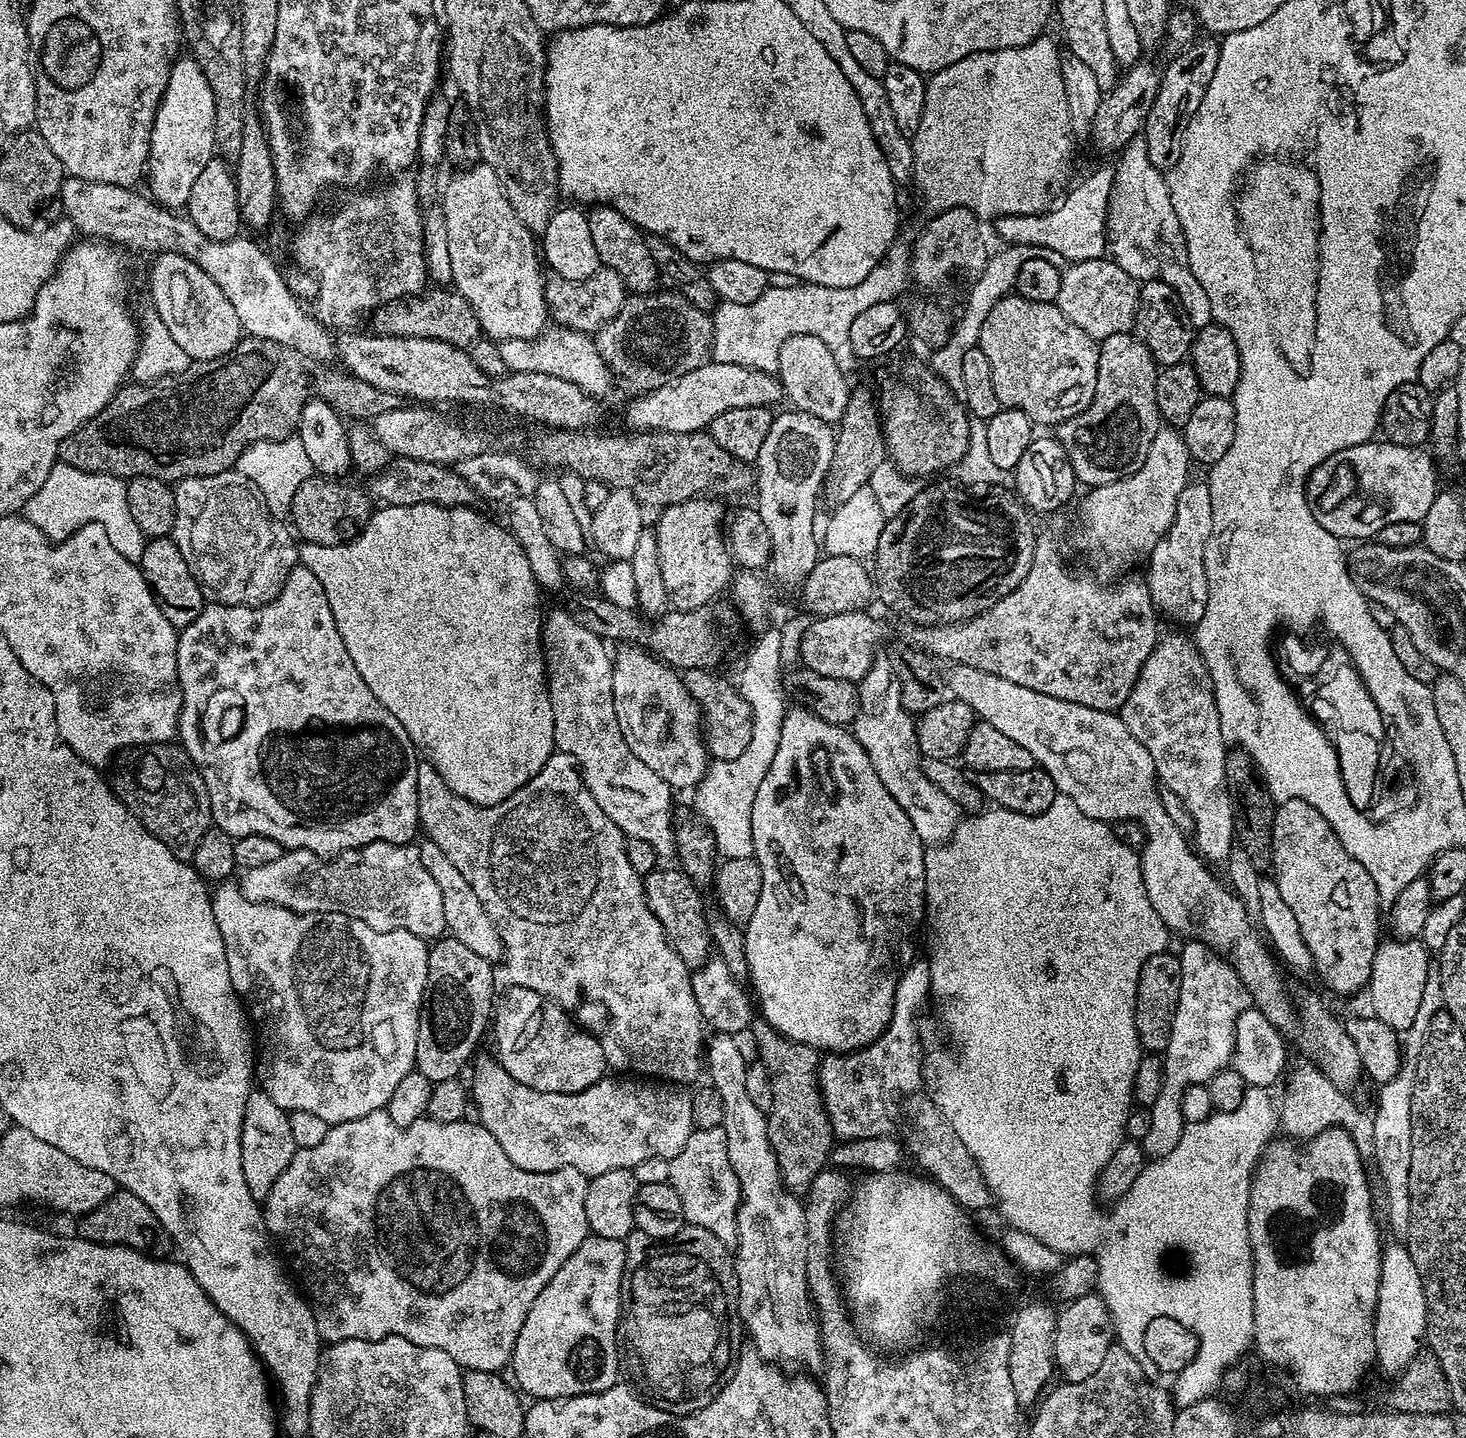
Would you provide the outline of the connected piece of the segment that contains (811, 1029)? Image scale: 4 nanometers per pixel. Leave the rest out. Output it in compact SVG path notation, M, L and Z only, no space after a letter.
M803 706L789 707L784 713L782 734L778 738L778 750L774 750L774 762L770 762L770 770L766 770L766 778L762 778L762 786L758 786L758 794L754 794L750 830L754 842L752 856L762 870L762 894L758 894L758 906L754 906L754 914L750 914L742 931L745 961L748 963L747 979L752 980L751 991L758 1005L759 1015L788 1040L808 1044L828 1054L856 1052L859 1048L866 1047L890 1022L901 970L907 968L914 959L912 935L915 934L920 920L922 924L926 916L924 841L918 838L914 826L910 826L910 818L906 818L906 810L902 810L902 806L898 806L898 802L890 798L890 790L882 786L882 778L878 778L878 770L874 770L870 758L866 758L866 750L862 750L862 746L851 731L847 727L818 718L816 712Z

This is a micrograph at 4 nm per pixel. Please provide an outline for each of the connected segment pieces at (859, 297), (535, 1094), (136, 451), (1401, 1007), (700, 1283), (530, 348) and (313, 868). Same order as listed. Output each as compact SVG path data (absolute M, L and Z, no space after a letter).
M897 242L888 247L886 259L858 286L835 288L817 284L800 283L798 286L781 289L768 287L754 302L720 302L717 303L712 317L712 360L717 364L746 366L763 372L776 372L778 350L782 342L794 334L814 334L822 338L826 346L840 350L847 345L850 325L858 314L864 313L872 303L895 301L896 294L903 292L910 284L912 262L907 243Z
M495 1055L479 1056L471 1065L470 1100L475 1115L506 1150L506 1158L522 1170L573 1168L591 1178L606 1170L633 1168L647 1156L671 1160L694 1130L692 1092L687 1087L608 1074L581 1092L543 1092L510 1078Z
M245 335L225 356L189 363L186 370L149 384L125 383L97 416L74 430L70 438L60 441L59 463L121 478L149 476L175 482L187 476L209 476L235 469L240 455L254 442L284 440L293 435L300 423L301 410L313 398L326 401L356 422L368 422L386 410L401 407L401 397L394 393L370 386L370 382L362 382L339 367L324 368L328 367L298 350Z
M1389 940L1377 945L1374 966L1368 983L1371 1013L1397 1032L1408 1029L1416 1020L1422 1006L1428 982L1429 951L1418 940Z
M688 1224L678 1234L674 1234L669 1240L656 1241L650 1238L650 1234L642 1234L633 1231L628 1235L626 1241L626 1262L624 1263L624 1277L620 1283L620 1327L618 1329L619 1339L622 1341L622 1364L632 1375L631 1383L638 1389L639 1395L656 1408L667 1412L673 1412L676 1416L687 1416L702 1410L718 1398L718 1394L730 1382L730 1378L736 1373L736 1362L740 1359L742 1345L742 1321L738 1315L738 1278L736 1277L736 1265L733 1253L729 1245L722 1243L710 1230L702 1230L698 1226Z
M549 326L534 340L523 340L522 338L510 338L499 341L502 362L506 362L508 372L541 372L542 374L554 374L556 378L566 378L566 382L574 382L583 392L601 394L614 384L611 370L606 366L600 351L596 349L595 339L587 332L570 330L559 326Z
M385 840L370 842L331 858L322 858L310 850L293 848L285 850L282 858L266 866L247 869L241 876L244 877L239 877L238 883L243 892L266 904L281 904L295 912L341 912L366 922L366 926L374 926L374 930L410 930L410 934L418 934L425 942L435 941L446 932L446 914L442 914L442 890L438 890L438 882L434 882L430 870L422 864L420 850L415 843L391 844Z

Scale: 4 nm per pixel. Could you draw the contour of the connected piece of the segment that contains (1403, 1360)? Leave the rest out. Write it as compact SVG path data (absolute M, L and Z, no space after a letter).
M1388 1243L1381 1251L1378 1298L1373 1316L1372 1342L1377 1367L1394 1378L1404 1372L1427 1337L1428 1311L1424 1280L1418 1274L1407 1245Z

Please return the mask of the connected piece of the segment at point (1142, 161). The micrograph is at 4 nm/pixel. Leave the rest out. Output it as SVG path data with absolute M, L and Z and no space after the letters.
M1141 135L1131 139L1116 159L1118 162L1113 165L1115 176L1106 217L1109 257L1139 283L1152 280L1166 282L1178 294L1188 324L1194 330L1204 328L1213 323L1210 298L1190 267L1185 235L1170 199L1167 177L1153 166Z

